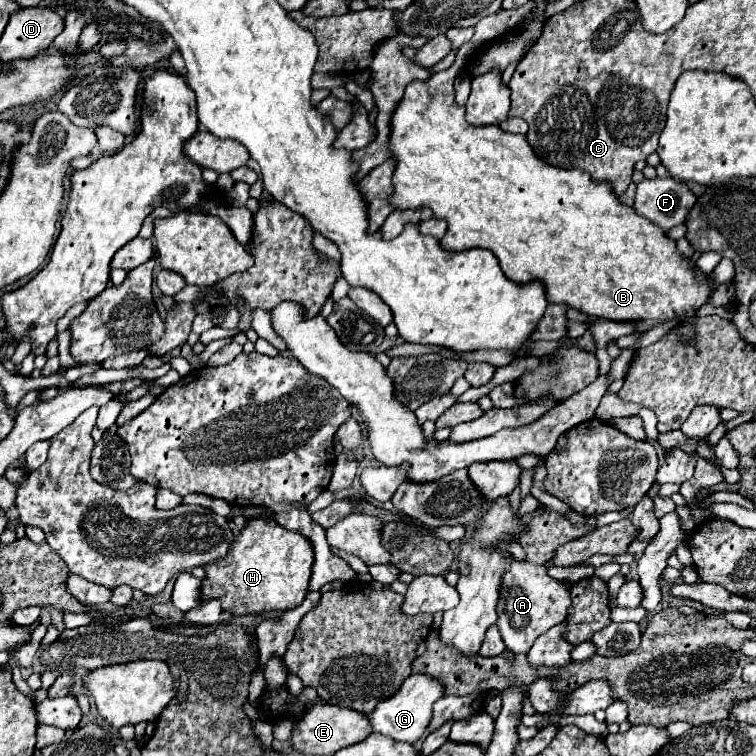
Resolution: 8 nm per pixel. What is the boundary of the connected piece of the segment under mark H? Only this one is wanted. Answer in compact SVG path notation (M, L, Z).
M250 519L248 527L230 545L230 557L218 561L218 565L204 567L206 577L200 585L200 599L202 603L220 599L222 611L232 615L294 609L308 593L312 561L312 545L304 535L280 527L276 521Z

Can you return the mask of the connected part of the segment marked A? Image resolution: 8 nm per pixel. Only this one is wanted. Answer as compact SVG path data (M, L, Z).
M510 561L510 569L504 573L500 601L498 601L498 629L506 647L512 653L528 653L530 645L546 633L550 627L562 623L570 607L570 589L552 577L544 565L534 565L528 561Z

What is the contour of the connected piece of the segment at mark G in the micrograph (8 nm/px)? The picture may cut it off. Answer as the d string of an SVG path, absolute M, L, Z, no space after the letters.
M412 673L400 687L400 691L390 697L390 699L384 699L378 703L378 707L368 715L370 723L372 723L372 729L374 733L382 733L382 735L388 735L392 737L394 741L406 741L406 743L416 743L430 719L432 719L432 705L444 695L444 685L442 681L426 675L426 673Z

